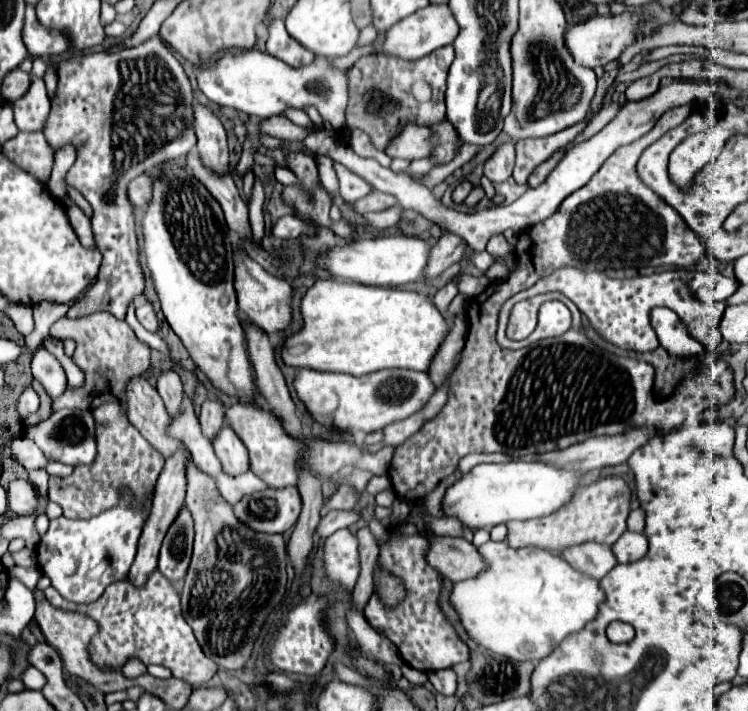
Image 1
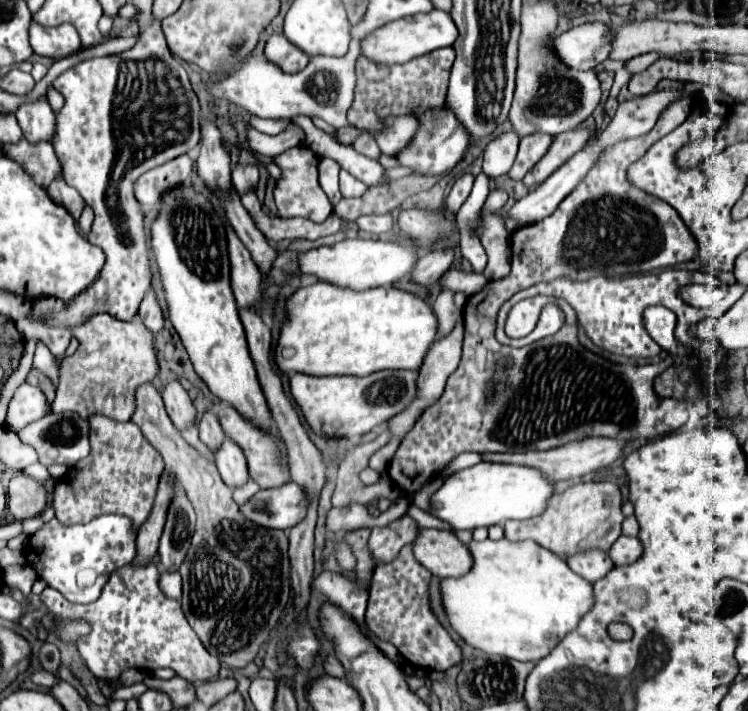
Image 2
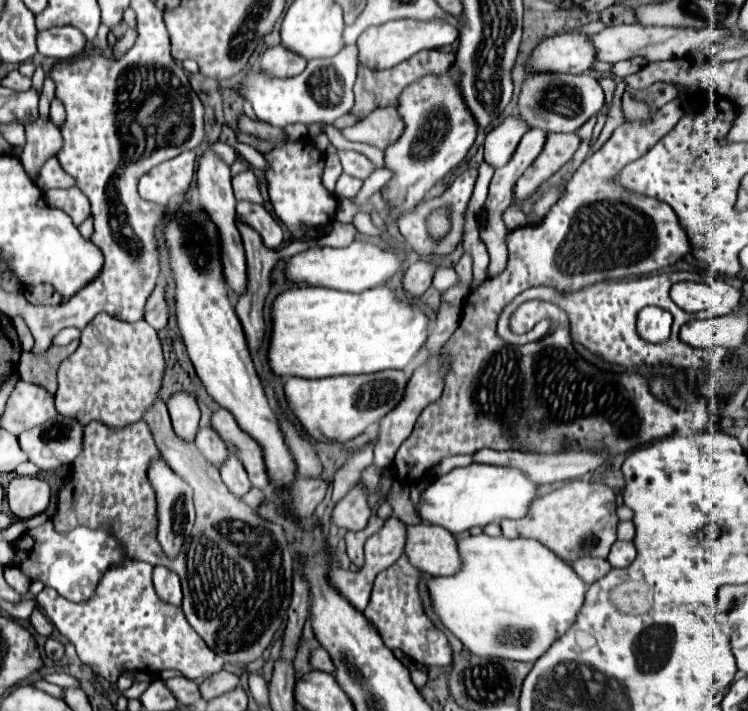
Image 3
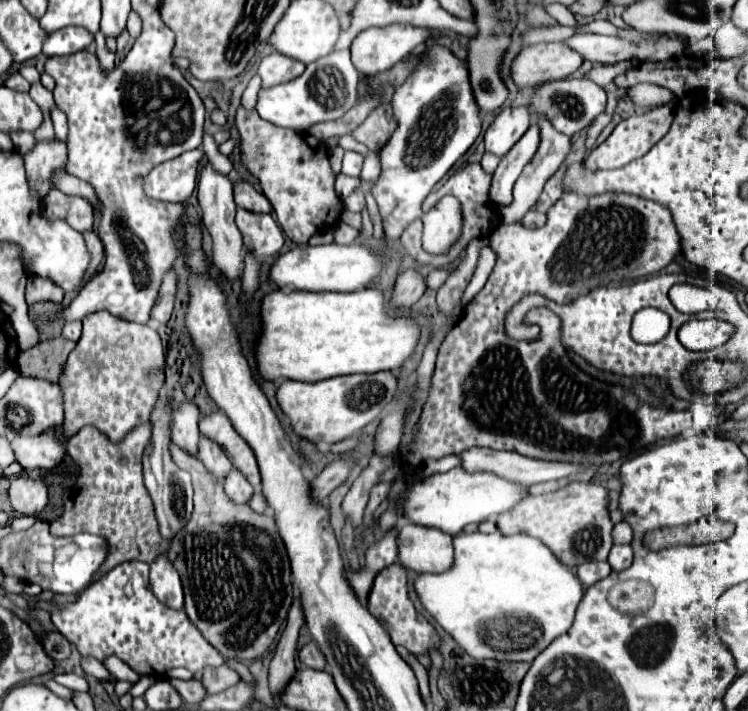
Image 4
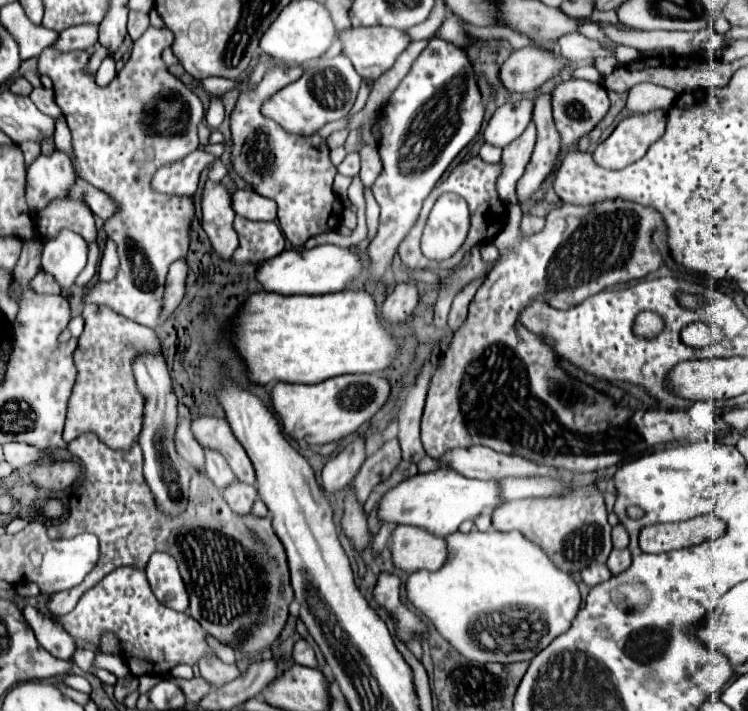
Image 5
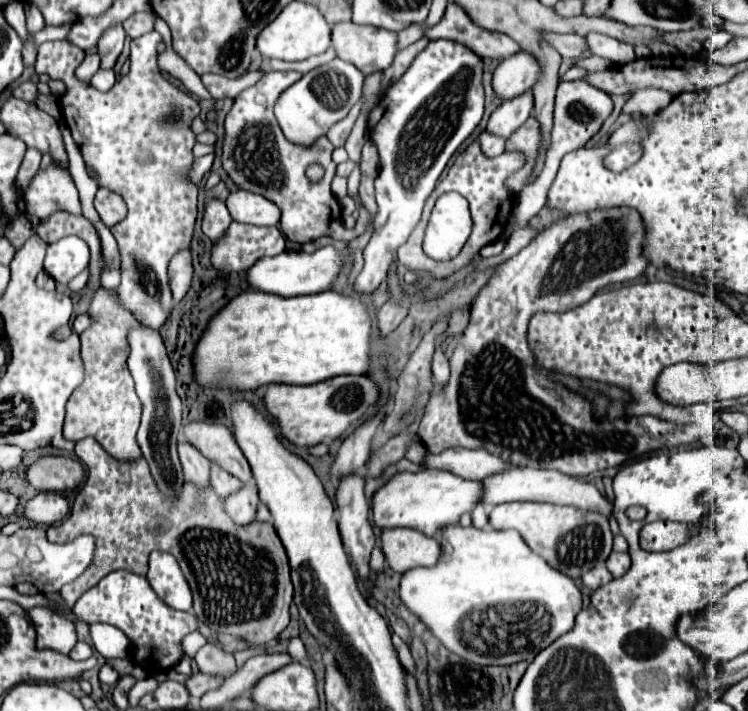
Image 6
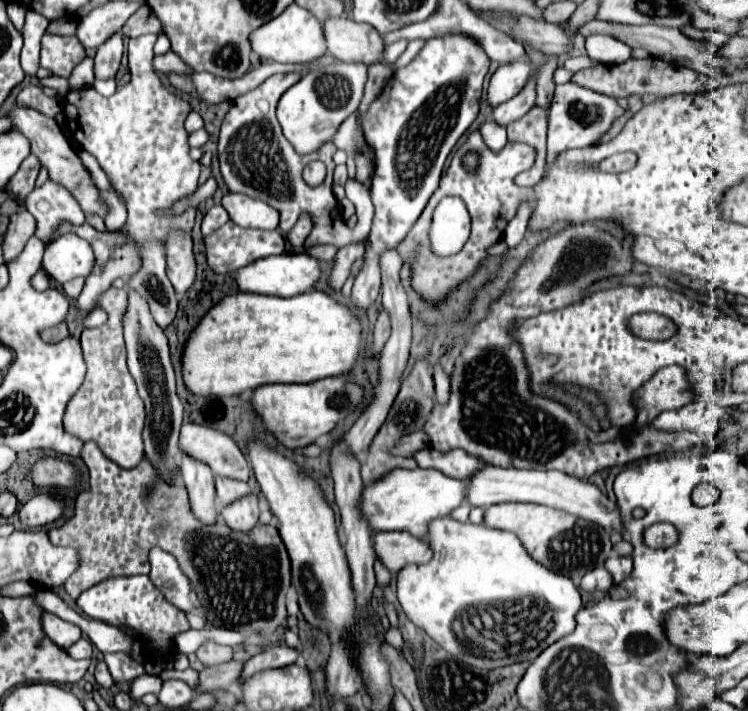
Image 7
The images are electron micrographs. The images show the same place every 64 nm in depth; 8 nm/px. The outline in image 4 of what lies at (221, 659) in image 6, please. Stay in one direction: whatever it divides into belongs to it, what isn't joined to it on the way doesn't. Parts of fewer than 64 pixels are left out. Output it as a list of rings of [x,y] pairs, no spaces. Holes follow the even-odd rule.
[[[222,664],[220,668],[206,668],[202,674],[202,684],[206,688],[206,694],[218,694],[238,682],[240,682],[240,676],[236,674],[236,670],[228,668],[226,664]]]

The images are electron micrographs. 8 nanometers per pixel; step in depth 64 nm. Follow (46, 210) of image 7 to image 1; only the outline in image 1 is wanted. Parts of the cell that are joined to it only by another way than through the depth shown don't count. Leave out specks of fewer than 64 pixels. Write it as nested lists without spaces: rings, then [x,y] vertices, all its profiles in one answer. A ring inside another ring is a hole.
[[[30,74],[28,92],[22,98],[14,100],[12,108],[14,108],[14,122],[20,130],[42,130],[50,110],[50,100],[44,80]]]

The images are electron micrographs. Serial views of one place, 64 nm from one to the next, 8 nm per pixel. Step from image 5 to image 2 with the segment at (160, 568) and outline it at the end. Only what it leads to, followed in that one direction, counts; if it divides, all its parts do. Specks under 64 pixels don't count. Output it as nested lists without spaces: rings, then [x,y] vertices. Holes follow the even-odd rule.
[[[162,572],[160,576],[160,588],[164,590],[166,596],[172,596],[172,598],[180,598],[182,596],[182,580],[180,580],[180,574],[170,574],[170,572]]]

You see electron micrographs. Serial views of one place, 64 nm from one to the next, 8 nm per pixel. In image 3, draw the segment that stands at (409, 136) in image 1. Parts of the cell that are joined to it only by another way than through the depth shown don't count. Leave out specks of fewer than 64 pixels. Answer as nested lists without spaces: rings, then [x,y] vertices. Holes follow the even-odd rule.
[[[378,108],[366,120],[344,128],[342,134],[352,142],[366,142],[386,150],[404,134],[404,120],[394,108]]]

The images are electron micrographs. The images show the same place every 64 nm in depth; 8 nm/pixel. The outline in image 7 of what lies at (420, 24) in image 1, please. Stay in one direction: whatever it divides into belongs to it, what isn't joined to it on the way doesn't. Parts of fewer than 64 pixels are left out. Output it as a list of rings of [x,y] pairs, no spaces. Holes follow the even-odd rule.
[[[330,18],[324,22],[328,52],[342,62],[358,62],[364,66],[382,64],[386,42],[370,24],[358,24],[350,18]]]

